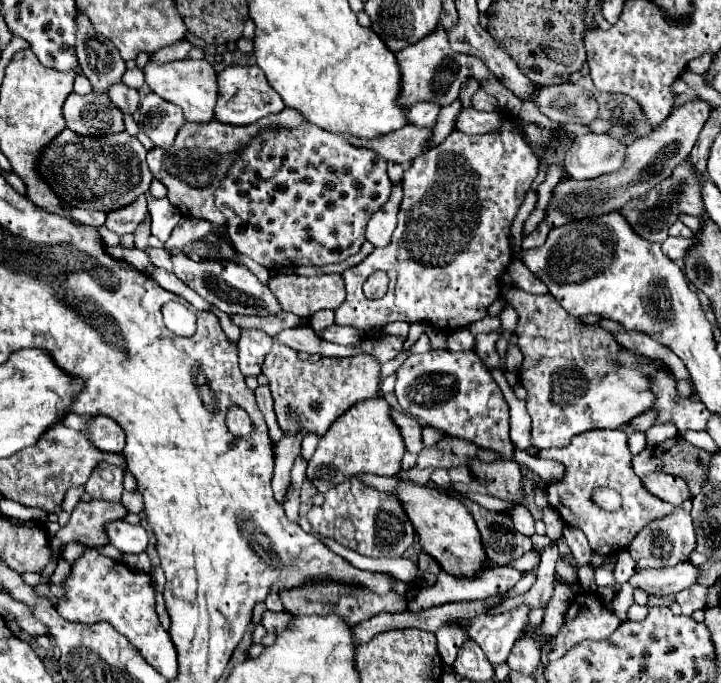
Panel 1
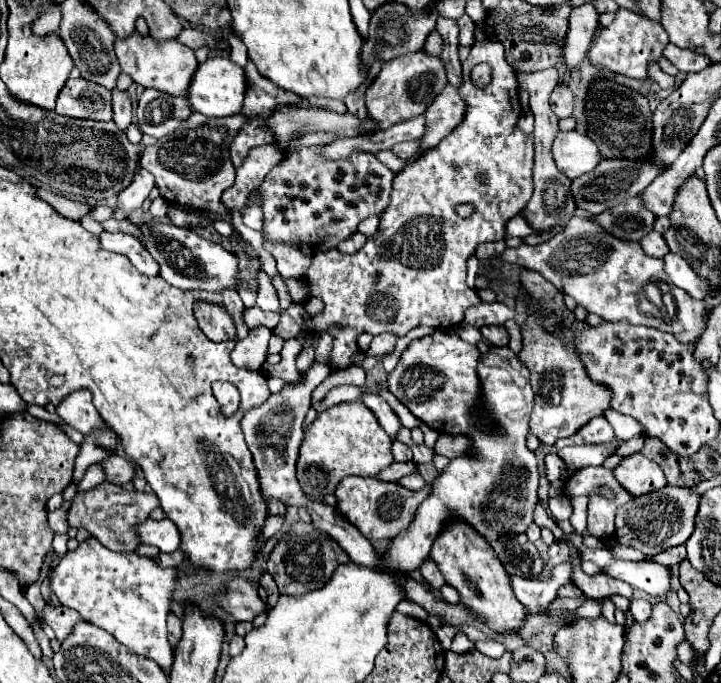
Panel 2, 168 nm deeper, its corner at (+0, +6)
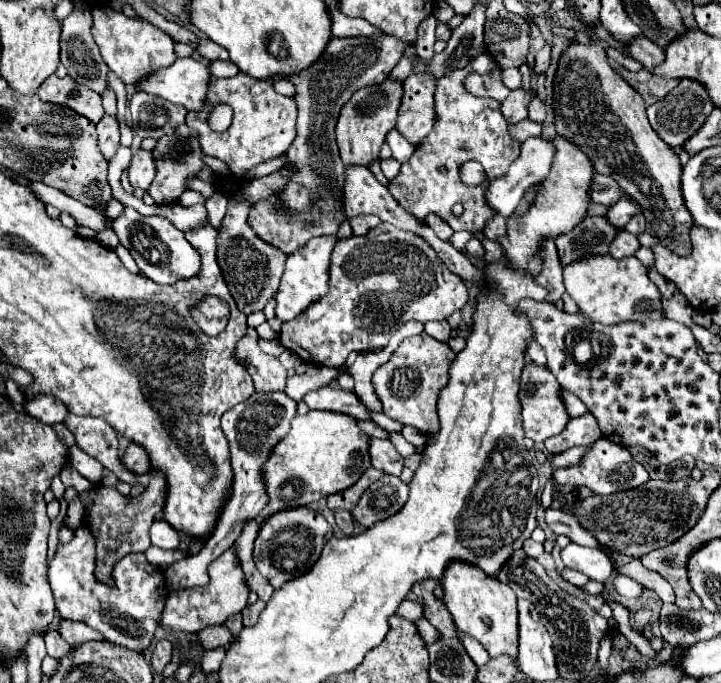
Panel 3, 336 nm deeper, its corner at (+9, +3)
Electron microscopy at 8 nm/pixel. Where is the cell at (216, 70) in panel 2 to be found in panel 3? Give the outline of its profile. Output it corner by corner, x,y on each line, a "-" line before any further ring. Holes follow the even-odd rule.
176,59
172,67
166,67
142,83
142,91
160,95
172,103
186,107
188,111
202,111
210,87
210,67
198,59

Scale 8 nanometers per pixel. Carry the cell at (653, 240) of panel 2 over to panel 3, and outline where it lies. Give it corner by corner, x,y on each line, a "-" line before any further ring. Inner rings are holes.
620,231
618,237
616,237
616,239
612,241
612,245
610,245
610,255
616,257
616,259
624,259
624,257
634,255
638,249
640,249
638,237
630,235
628,231

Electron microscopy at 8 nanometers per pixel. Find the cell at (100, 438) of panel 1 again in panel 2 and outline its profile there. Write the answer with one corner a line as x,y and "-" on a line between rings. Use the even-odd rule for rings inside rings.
77,390
77,392
65,396
57,404
55,412
65,424
73,426
81,434
85,434
93,428
105,428
107,426
101,418
97,418
97,410
93,408
91,394
85,390

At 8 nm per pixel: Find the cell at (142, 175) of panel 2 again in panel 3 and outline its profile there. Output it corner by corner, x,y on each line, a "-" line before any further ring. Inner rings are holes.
138,151
132,161
130,161
130,167
128,167
128,181
134,189
148,189
152,179
156,175
156,167
154,167
154,161
152,161
152,155
150,151

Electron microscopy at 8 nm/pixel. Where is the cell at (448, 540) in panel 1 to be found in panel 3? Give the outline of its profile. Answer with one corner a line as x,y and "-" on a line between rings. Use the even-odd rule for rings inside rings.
452,561
444,569
440,579
444,587
444,605
448,607
456,627
474,639
478,639
490,657
508,653
516,659
518,655
518,607
516,595
508,585
500,583
496,577
484,575
480,567
472,567
464,561

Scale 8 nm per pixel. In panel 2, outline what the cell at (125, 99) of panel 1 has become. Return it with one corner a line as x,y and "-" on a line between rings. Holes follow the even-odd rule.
113,90
113,122
121,132
125,132
131,124
131,100
119,90

